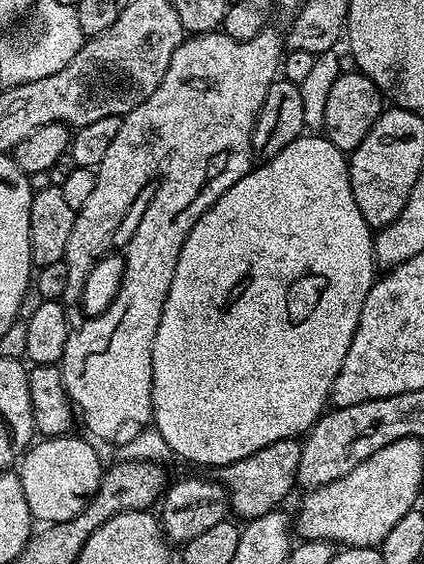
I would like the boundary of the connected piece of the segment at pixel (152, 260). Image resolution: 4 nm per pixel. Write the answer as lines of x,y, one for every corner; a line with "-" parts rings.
269,26
258,38
249,40
235,40
222,30
192,34
181,40
158,90
121,119
118,134
96,170
94,190
86,206
76,209
74,230
70,230
70,242
66,242
63,259
68,277
62,300
68,306
79,302
96,259
107,250
136,199
147,188
156,188
128,240
124,273
120,276
116,297
105,306
104,312
86,321
77,332
76,329
69,331
66,350
58,365
68,399
78,409
79,419
81,416
85,426
100,440
116,440
117,445
130,443
152,420
152,351
164,299
182,246
198,218
253,167
252,127
266,98
266,90
270,90
272,81
277,79
282,64
282,36
274,28

